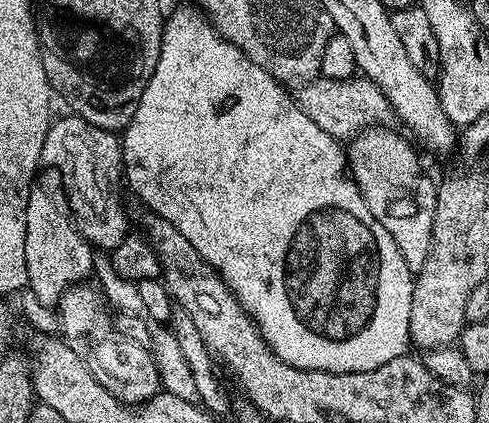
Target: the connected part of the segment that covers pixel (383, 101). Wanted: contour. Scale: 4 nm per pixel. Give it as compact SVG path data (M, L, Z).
M320 75L312 78L302 85L297 92L299 108L325 130L325 134L334 136L340 142L350 141L359 135L365 128L383 126L392 119L391 103L375 83L366 78L352 78L350 80L334 80L328 76Z

